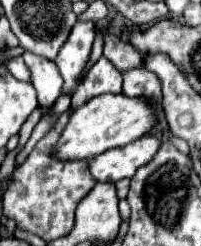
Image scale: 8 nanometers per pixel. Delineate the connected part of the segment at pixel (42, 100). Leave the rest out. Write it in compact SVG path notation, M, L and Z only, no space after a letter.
M24 51L22 57L32 73L32 85L38 93L40 107L50 107L60 97L60 91L62 91L62 77L58 75L54 61L32 55L30 51Z

